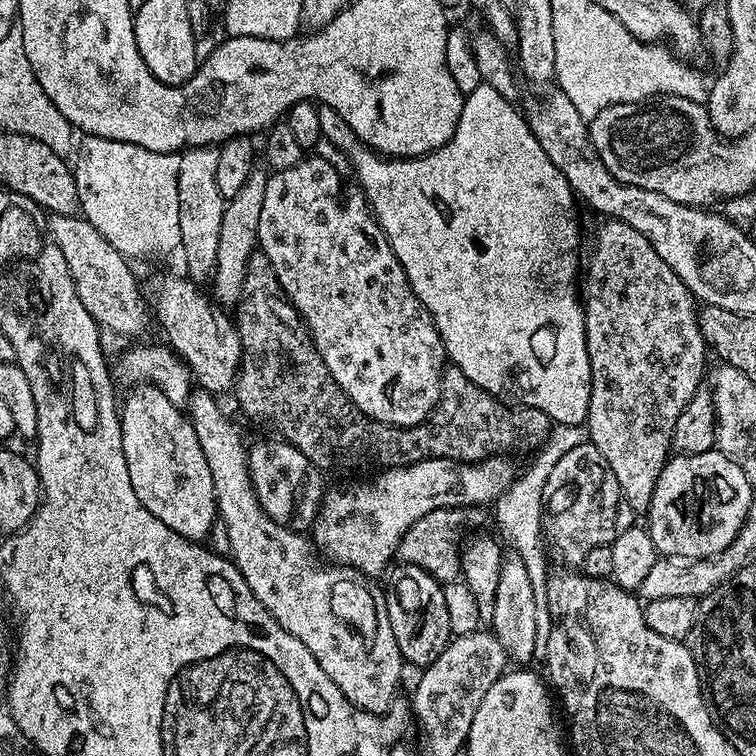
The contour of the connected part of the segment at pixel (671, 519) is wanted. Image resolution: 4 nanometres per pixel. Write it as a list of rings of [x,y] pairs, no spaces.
[[[719,450],[702,454],[676,454],[669,459],[662,470],[660,484],[654,486],[654,498],[650,498],[647,513],[652,516],[652,524],[647,525],[650,538],[654,542],[657,553],[661,557],[681,556],[691,560],[707,560],[716,556],[726,546],[734,542],[738,530],[742,530],[742,522],[750,510],[750,498],[754,494],[754,486],[742,474],[742,466],[738,466]]]

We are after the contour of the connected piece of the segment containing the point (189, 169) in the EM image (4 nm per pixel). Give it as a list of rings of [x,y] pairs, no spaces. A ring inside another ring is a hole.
[[[219,147],[190,148],[179,153],[178,166],[178,226],[180,227],[179,251],[184,252],[184,264],[188,279],[204,282],[216,269],[218,258],[218,234],[222,231],[222,214],[226,198],[218,190]]]

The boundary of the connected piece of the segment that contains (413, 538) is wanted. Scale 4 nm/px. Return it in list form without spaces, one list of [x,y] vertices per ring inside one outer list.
[[[480,506],[430,510],[430,514],[418,518],[418,522],[414,522],[414,526],[410,526],[410,530],[406,530],[396,551],[399,563],[422,566],[422,570],[429,572],[435,580],[439,580],[443,585],[456,582],[461,575],[460,554],[462,541],[465,539],[464,531],[467,528],[478,527],[484,520],[484,512],[485,509]]]

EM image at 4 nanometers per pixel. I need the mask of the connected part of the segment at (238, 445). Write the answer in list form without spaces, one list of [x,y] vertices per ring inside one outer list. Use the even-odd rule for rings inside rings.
[[[193,391],[186,415],[198,434],[202,454],[206,454],[210,478],[214,478],[216,506],[223,527],[228,529],[232,563],[246,578],[254,598],[318,658],[318,666],[355,708],[373,714],[387,712],[397,703],[396,691],[406,665],[390,626],[385,589],[372,588],[373,581],[358,570],[325,562],[305,533],[294,532],[264,513],[250,480],[246,443],[216,400],[211,392]]]

